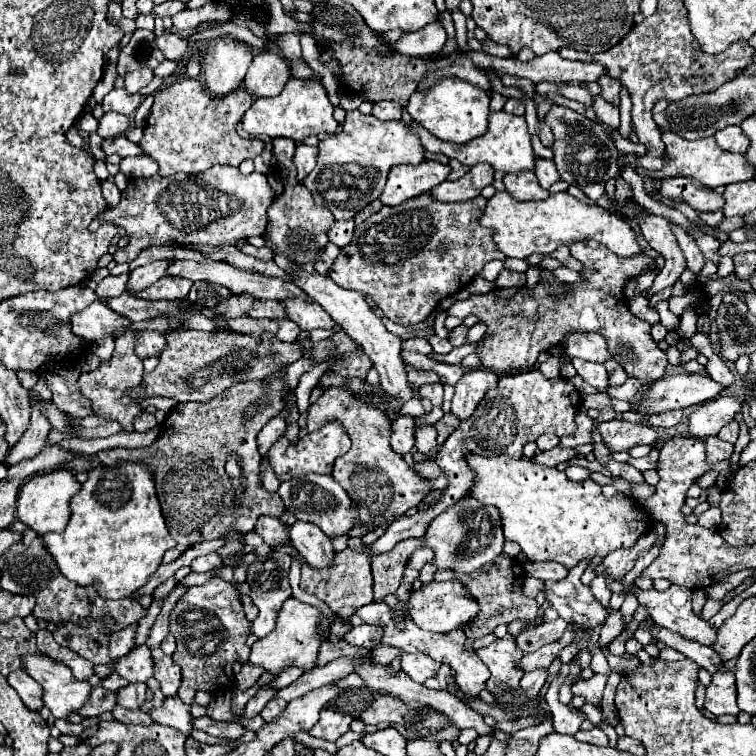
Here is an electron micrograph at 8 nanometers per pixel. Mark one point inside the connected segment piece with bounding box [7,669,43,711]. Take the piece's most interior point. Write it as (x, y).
(28, 690)

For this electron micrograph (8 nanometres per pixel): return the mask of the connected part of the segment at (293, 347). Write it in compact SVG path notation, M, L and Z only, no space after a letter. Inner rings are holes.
M229 329L203 333L203 331L167 331L167 345L159 355L159 365L155 371L143 377L143 397L171 397L179 403L183 401L211 401L215 395L223 393L227 387L243 381L259 381L275 373L279 365L289 365L297 361L303 349L297 343L283 343L271 333L261 337L251 337L235 333Z

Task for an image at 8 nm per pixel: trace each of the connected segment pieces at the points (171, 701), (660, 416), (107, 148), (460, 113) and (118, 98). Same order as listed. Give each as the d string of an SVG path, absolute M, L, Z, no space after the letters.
M177 695L173 697L165 697L163 705L157 707L157 709L151 709L149 717L159 723L159 725L169 725L169 727L175 727L179 729L181 733L189 735L191 733L191 711L189 711L189 705L185 705L183 701L179 701Z
M665 411L665 413L655 413L647 419L651 427L673 427L683 419L683 411Z
M109 137L109 139L103 139L103 143L101 143L101 151L105 153L105 155L119 155L119 157L127 157L127 155L141 155L143 151L141 151L141 147L139 145L135 145L135 143L131 143L131 141L127 141L127 137Z
M443 77L435 85L423 91L415 91L407 103L407 113L411 115L411 121L423 125L423 129L427 129L437 139L467 143L487 131L489 101L489 93L485 93L477 85L471 85L469 81L463 81L459 77Z
M113 89L105 95L103 99L103 109L105 113L107 111L117 111L121 115L131 115L141 103L141 95L135 93L135 95L129 95L125 89Z

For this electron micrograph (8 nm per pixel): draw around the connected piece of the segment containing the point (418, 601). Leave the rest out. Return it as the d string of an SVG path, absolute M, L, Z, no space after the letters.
M433 581L429 585L423 585L419 591L411 593L411 599L409 599L411 619L415 621L417 627L421 627L425 631L447 633L447 631L455 629L457 625L471 621L479 613L479 603L469 595L471 593L467 593L467 587L461 581L445 581L445 583Z

